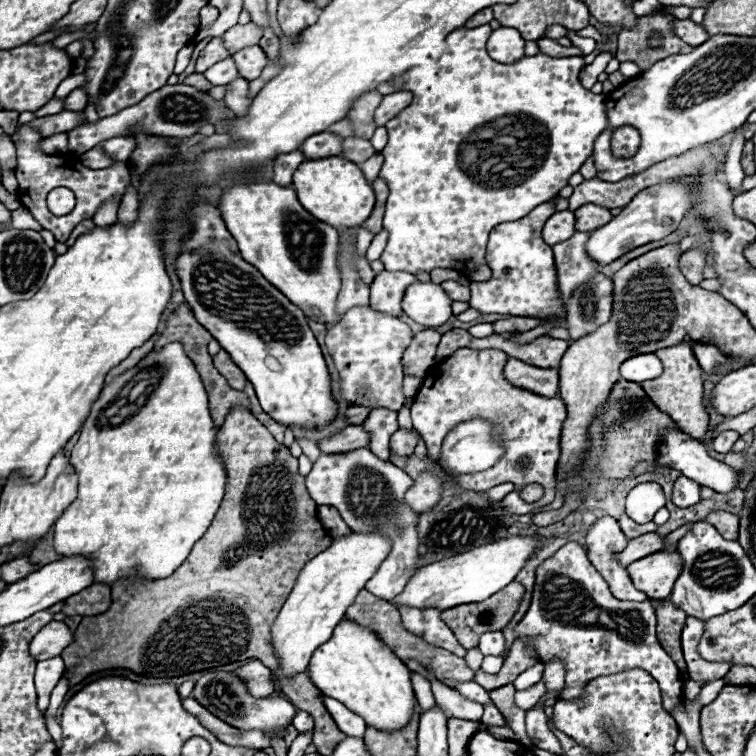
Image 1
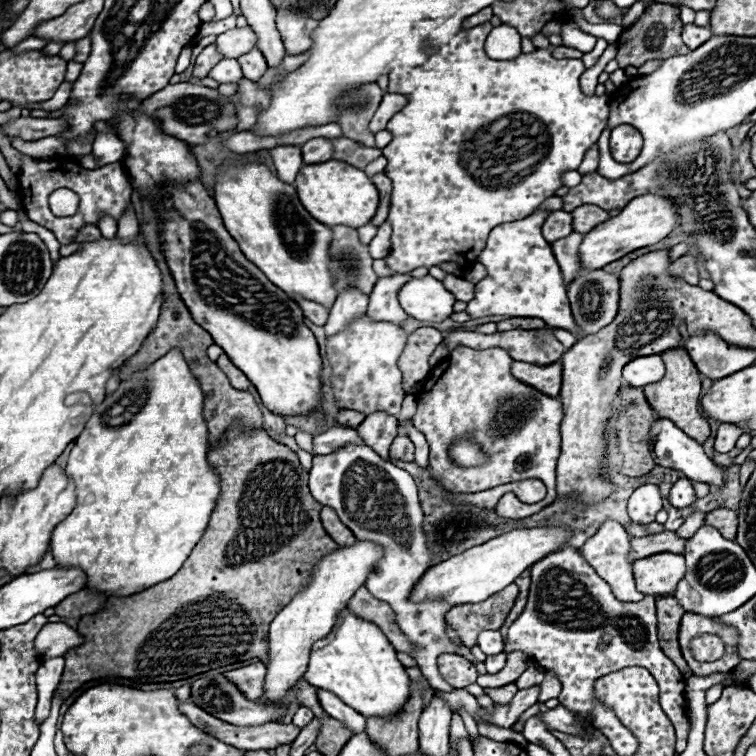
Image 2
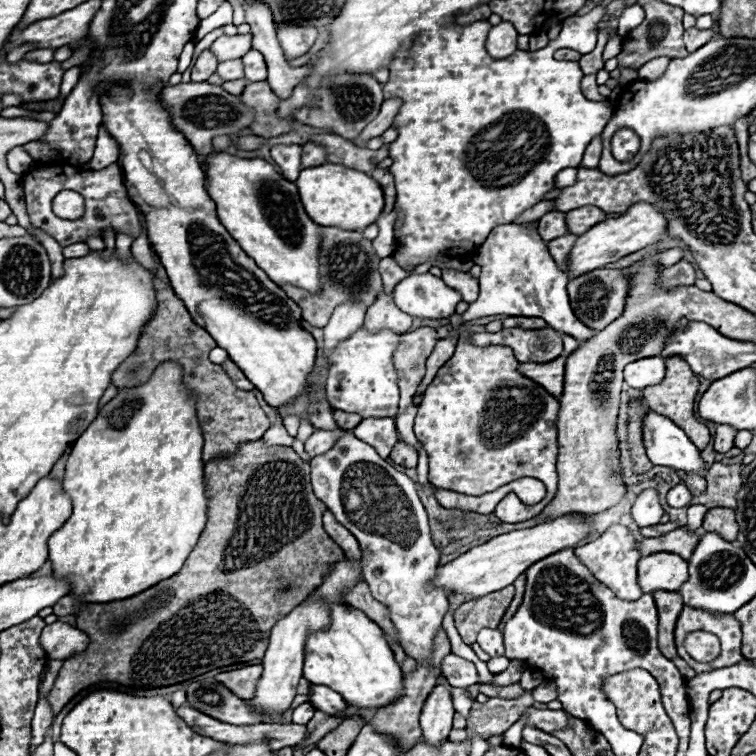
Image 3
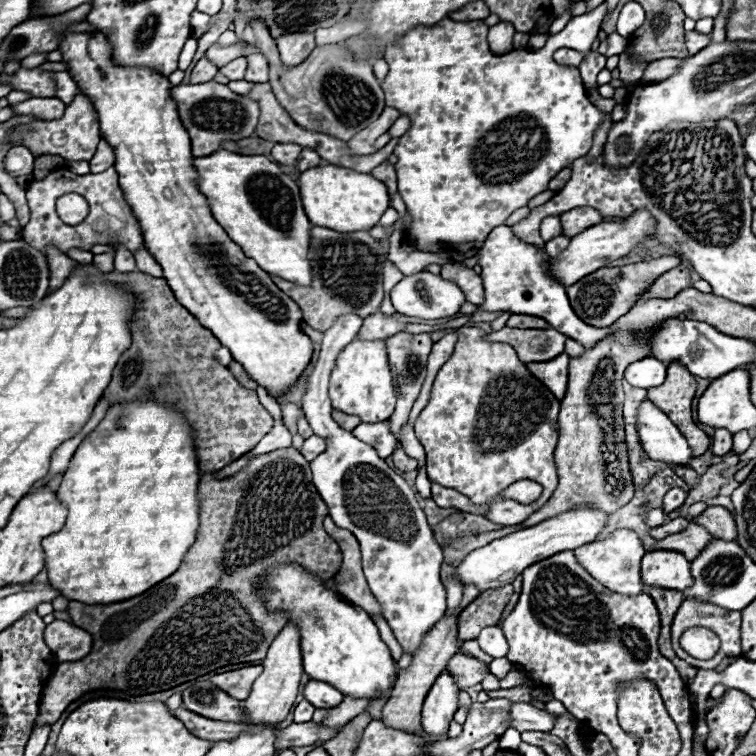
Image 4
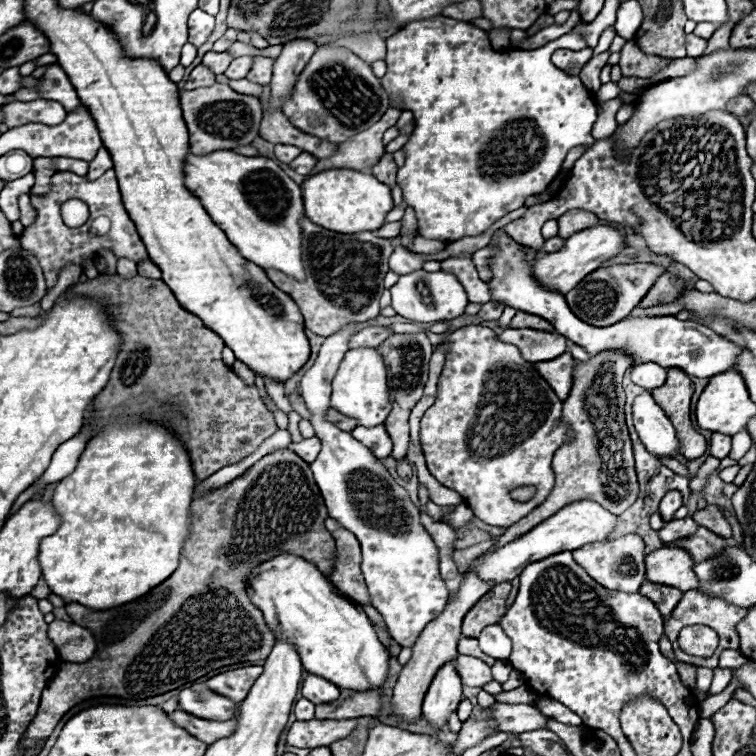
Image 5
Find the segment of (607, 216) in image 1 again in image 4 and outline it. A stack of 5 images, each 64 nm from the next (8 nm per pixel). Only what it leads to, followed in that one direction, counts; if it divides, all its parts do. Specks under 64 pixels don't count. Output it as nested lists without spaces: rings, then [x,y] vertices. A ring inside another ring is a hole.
[[[582,206],[582,208],[574,208],[568,210],[560,216],[562,220],[562,228],[564,228],[564,236],[576,236],[580,232],[584,232],[590,226],[600,224],[604,218],[600,216],[600,212],[596,208],[590,206]]]

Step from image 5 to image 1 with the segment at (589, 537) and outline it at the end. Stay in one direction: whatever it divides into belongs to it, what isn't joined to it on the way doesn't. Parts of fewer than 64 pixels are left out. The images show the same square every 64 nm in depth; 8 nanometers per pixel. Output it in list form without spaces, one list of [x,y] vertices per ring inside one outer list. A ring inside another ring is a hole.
[[[510,536],[502,538],[490,544],[484,544],[480,548],[474,548],[470,552],[422,566],[416,570],[416,574],[408,580],[404,592],[390,600],[390,604],[396,606],[408,606],[408,608],[436,608],[436,610],[448,610],[460,604],[470,602],[482,602],[490,598],[492,594],[500,592],[504,586],[508,586],[518,570],[526,564],[526,560],[538,550],[538,542],[534,536]]]

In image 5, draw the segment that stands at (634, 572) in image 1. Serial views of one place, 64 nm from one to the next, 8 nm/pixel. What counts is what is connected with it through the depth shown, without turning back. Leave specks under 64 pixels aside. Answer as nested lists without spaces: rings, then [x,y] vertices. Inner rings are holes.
[[[660,548],[646,556],[646,578],[656,580],[656,584],[672,584],[682,592],[698,586],[694,574],[694,562],[682,548]]]

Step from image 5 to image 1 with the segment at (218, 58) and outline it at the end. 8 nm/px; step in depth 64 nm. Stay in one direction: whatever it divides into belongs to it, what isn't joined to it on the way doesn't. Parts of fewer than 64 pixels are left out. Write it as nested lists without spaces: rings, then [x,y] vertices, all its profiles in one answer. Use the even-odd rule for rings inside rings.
[[[248,22],[248,24],[236,24],[232,26],[222,38],[224,38],[224,44],[228,48],[230,54],[246,48],[246,46],[252,46],[252,44],[258,44],[260,42],[260,36],[262,36],[262,28],[254,22]]]

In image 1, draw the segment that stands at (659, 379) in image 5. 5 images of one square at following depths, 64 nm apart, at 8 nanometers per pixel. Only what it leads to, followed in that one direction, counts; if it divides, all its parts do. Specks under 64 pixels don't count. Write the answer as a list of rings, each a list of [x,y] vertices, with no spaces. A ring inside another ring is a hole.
[[[652,352],[636,354],[620,364],[622,378],[626,378],[630,382],[638,382],[638,384],[644,380],[652,380],[652,378],[660,376],[660,372],[662,372],[662,362]]]

